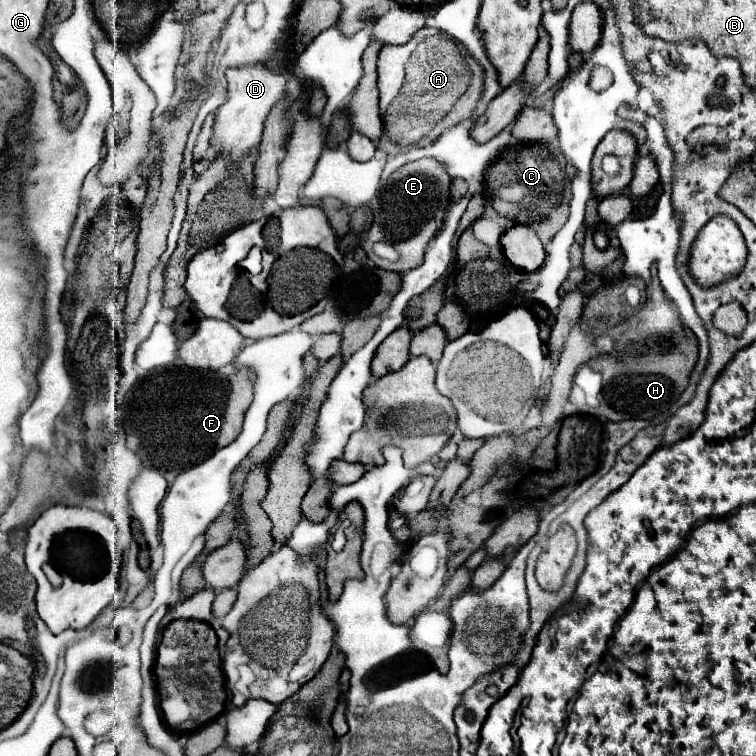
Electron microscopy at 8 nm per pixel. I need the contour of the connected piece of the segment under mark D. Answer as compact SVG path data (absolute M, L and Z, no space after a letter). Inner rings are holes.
M245 64L227 68L227 82L229 82L229 98L227 102L215 112L215 128L213 128L213 144L211 148L215 154L227 154L231 160L239 160L241 156L253 154L261 142L263 124L269 116L271 108L287 96L289 78L269 70L265 64Z

